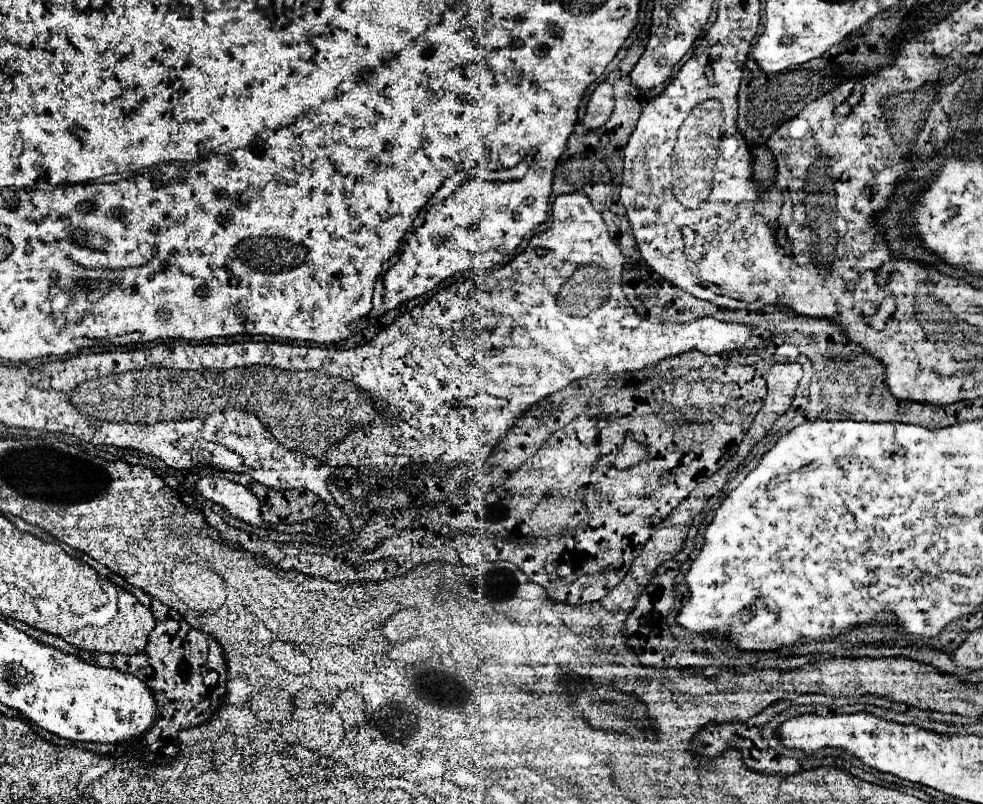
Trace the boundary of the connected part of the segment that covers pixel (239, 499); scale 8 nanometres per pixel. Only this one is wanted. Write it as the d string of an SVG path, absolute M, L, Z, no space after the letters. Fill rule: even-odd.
M208 475L196 483L196 489L206 499L224 505L230 515L234 515L250 525L266 527L266 521L262 519L262 513L260 513L260 501L250 491L250 487Z

